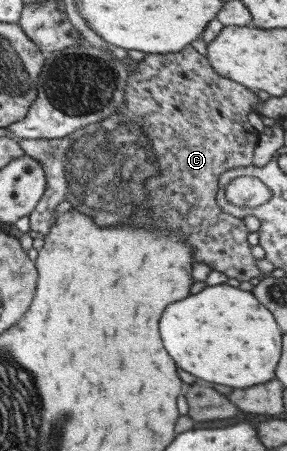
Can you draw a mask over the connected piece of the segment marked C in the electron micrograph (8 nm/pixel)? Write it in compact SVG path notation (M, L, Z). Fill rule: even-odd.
M183 46L183 50L178 50L174 53L163 53L160 56L145 56L143 60L140 60L136 64L136 68L126 78L126 88L122 92L123 106L120 106L115 111L115 114L108 115L104 120L94 122L90 125L80 127L76 131L72 131L70 135L66 135L62 138L55 139L34 139L24 140L24 138L18 138L20 149L28 156L32 156L36 163L39 163L41 170L43 171L46 187L40 197L40 200L36 203L32 212L28 215L29 230L34 230L38 234L48 234L50 227L54 224L54 210L60 202L68 202L68 206L71 206L72 210L78 210L80 214L86 214L88 218L92 218L92 222L96 226L166 226L171 229L180 231L183 235L185 243L190 243L194 250L192 255L192 262L204 262L211 271L218 271L226 274L227 278L234 278L239 282L246 282L250 278L256 277L260 271L254 264L255 259L251 255L250 244L246 240L248 230L244 226L244 222L238 217L233 217L231 214L225 213L217 206L214 196L217 191L217 178L220 178L226 170L233 170L234 167L244 167L252 163L252 150L256 146L257 135L259 134L252 128L246 119L248 112L256 113L257 107L262 103L262 100L255 96L255 92L242 85L228 80L228 78L222 78L220 75L216 75L208 65L204 56L201 56L198 52L192 48L192 46ZM174 88L183 88L182 96L178 100L180 106L174 104L172 100L172 90Z

